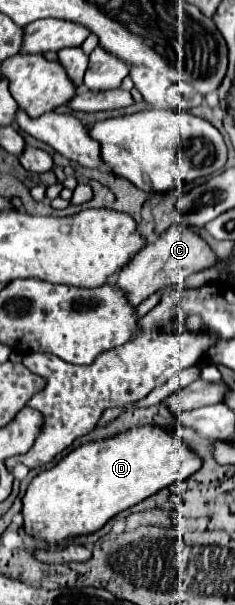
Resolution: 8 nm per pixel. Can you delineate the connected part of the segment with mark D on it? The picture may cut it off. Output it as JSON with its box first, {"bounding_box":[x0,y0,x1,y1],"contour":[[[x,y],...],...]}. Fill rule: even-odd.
{"bounding_box":[22,427,200,547],"contour":[[[136,427],[112,439],[80,445],[30,481],[22,497],[24,531],[50,547],[72,537],[90,535],[120,511],[176,481],[188,479],[200,463],[180,435],[160,427]]]}

